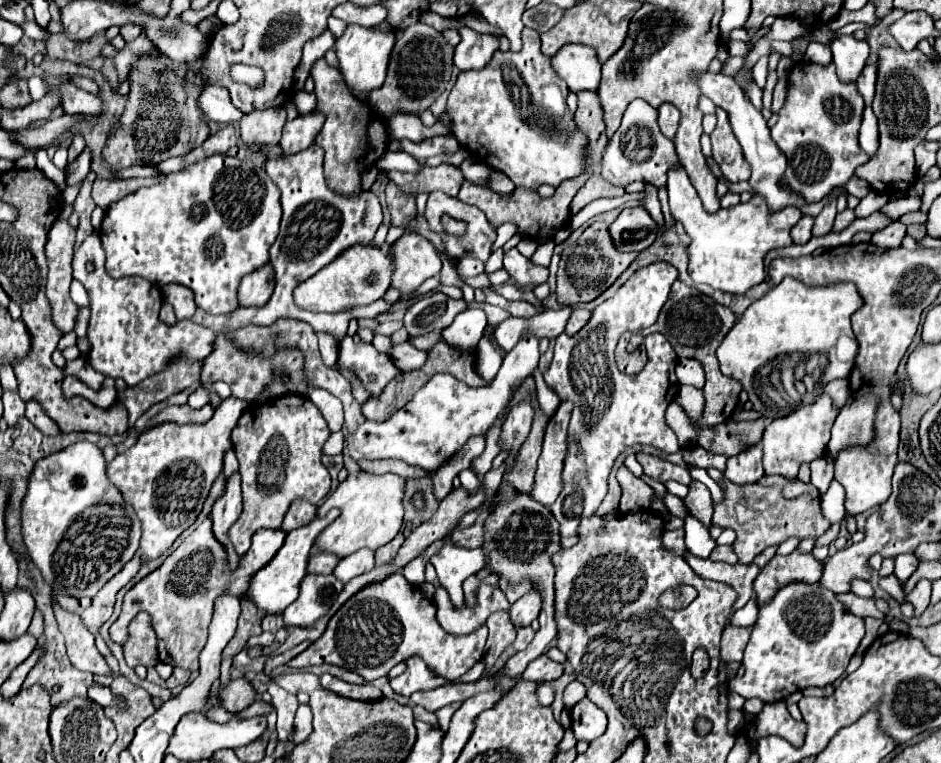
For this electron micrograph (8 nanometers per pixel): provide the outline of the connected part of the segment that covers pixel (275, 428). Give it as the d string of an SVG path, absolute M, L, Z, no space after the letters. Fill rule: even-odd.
M287 394L279 398L271 398L265 404L251 404L239 418L237 426L233 428L233 450L239 460L239 472L243 478L243 512L235 520L235 524L229 528L229 540L239 556L243 556L249 550L251 536L259 528L271 528L277 530L281 528L283 516L287 514L289 506L293 500L309 500L311 504L319 504L329 488L331 488L331 476L329 470L323 466L321 456L323 456L323 444L329 440L331 430L319 412L319 408L301 394ZM291 400L301 400L299 406L295 406Z

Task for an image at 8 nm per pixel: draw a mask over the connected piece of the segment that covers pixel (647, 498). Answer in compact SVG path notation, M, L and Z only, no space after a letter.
M621 468L617 472L617 480L623 488L623 498L621 498L621 514L625 512L639 512L647 510L651 502L655 500L653 488L649 488L641 478L635 478L627 468Z

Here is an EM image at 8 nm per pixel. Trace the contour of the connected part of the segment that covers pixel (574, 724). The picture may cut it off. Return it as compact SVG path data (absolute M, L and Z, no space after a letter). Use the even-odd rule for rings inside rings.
M583 698L571 708L571 730L577 740L591 742L597 736L601 736L605 728L607 728L605 712L599 706L595 706L589 698Z

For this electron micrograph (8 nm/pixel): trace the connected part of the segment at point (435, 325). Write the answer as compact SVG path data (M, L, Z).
M437 292L433 296L421 298L407 310L405 328L407 328L409 336L421 336L431 330L443 330L465 308L467 308L467 302L463 298L453 300L453 298Z

